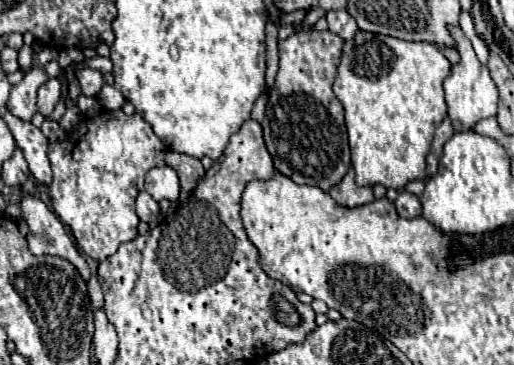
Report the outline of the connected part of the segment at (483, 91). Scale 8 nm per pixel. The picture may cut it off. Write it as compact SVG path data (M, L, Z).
M450 26L450 32L458 44L458 52L460 52L460 64L452 66L452 74L446 78L444 82L444 92L446 92L446 104L448 104L448 118L454 126L454 132L468 132L476 126L476 122L496 116L496 108L498 108L498 88L490 78L490 72L484 64L478 62L474 48L470 44L470 40L466 38L466 34L460 28Z

